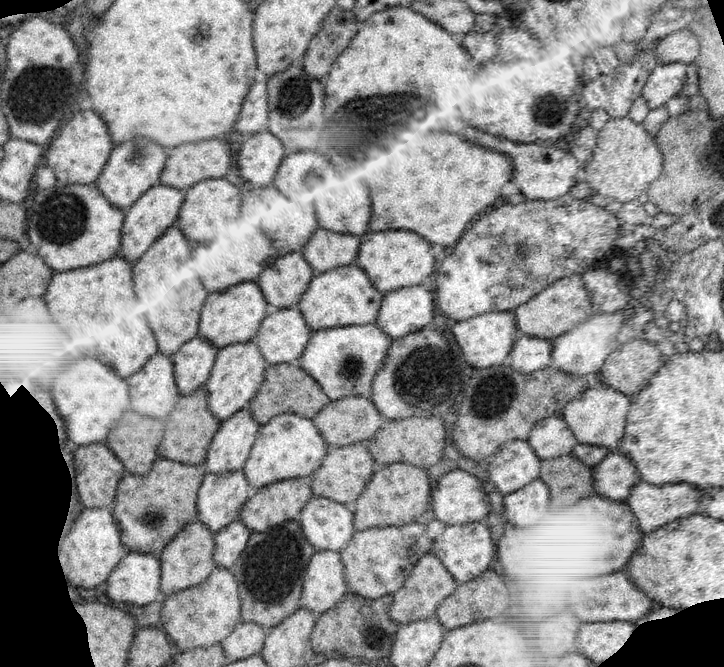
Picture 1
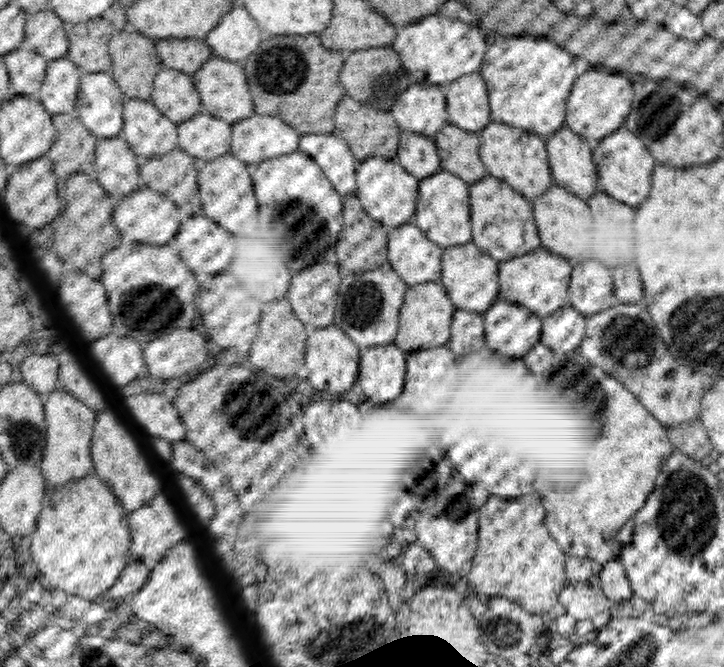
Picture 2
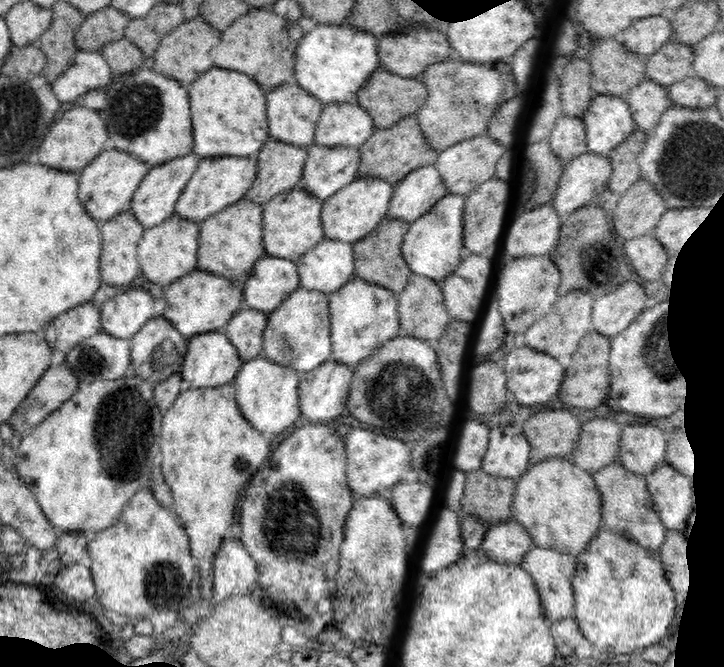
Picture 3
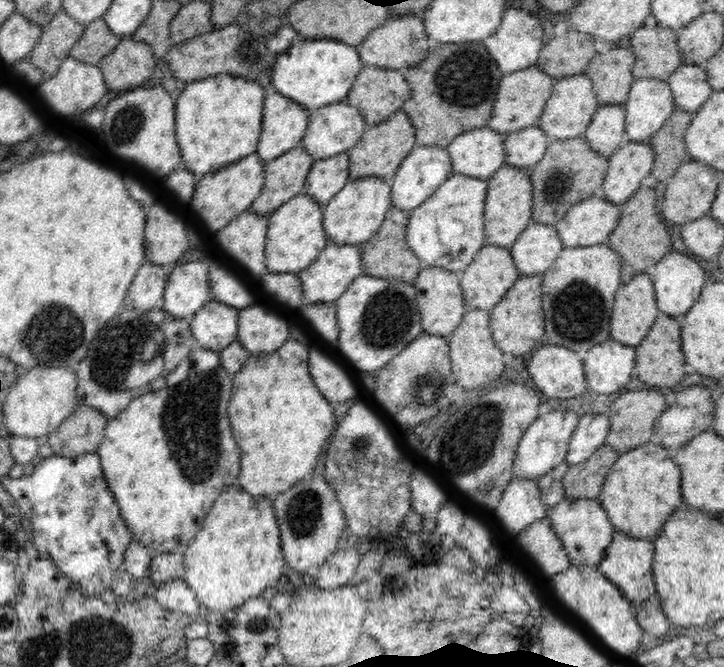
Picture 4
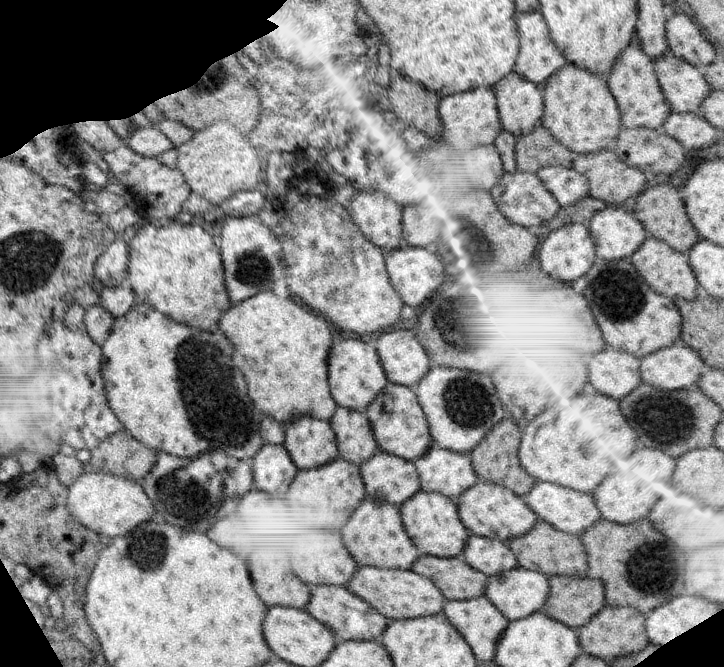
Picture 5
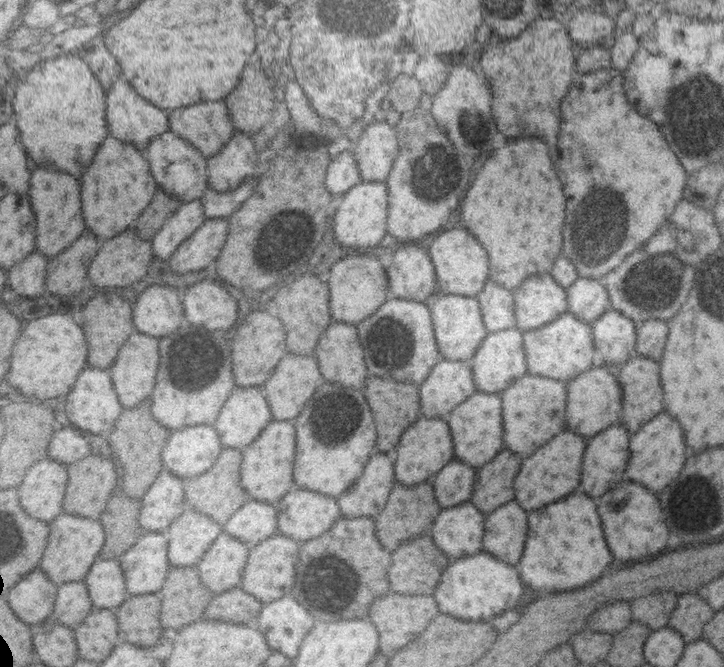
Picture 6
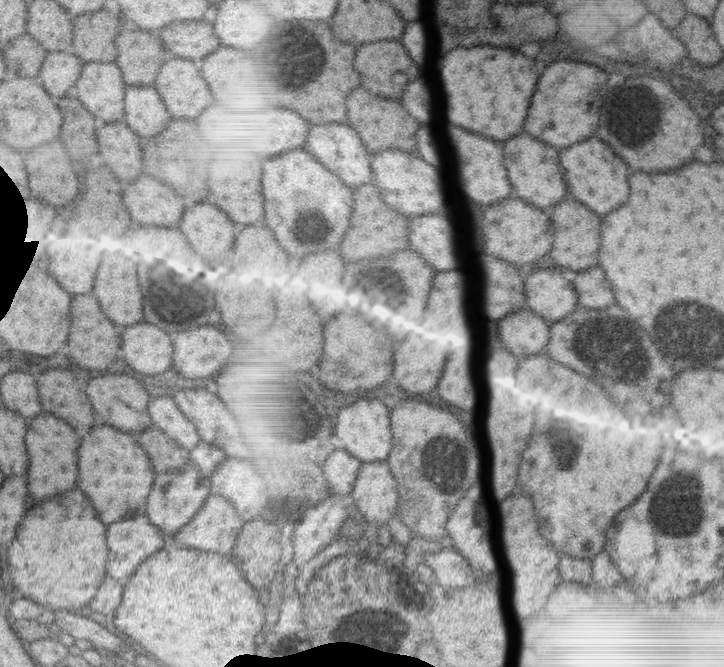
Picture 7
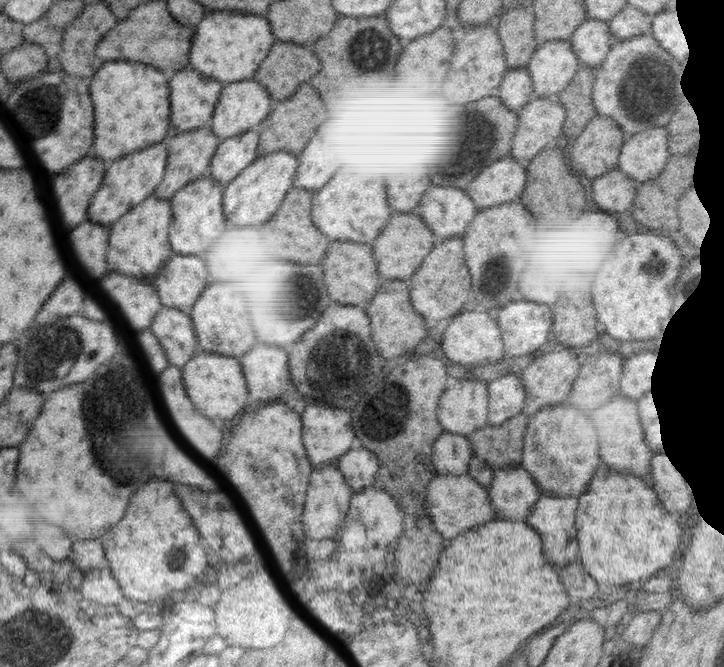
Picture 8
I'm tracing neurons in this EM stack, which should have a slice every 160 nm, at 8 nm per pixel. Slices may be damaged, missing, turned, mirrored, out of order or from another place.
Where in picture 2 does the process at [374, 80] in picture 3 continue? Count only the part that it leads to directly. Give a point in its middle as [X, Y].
[377, 76]

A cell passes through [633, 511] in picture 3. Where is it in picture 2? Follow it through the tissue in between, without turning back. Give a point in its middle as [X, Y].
[72, 424]

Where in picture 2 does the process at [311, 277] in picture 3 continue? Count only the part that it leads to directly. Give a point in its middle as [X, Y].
[417, 259]

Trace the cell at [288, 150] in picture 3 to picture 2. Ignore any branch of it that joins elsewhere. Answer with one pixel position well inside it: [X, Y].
[460, 149]

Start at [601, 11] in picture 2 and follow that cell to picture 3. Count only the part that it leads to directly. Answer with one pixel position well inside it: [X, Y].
[121, 57]

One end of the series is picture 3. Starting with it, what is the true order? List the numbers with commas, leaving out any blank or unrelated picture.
3, 1, 8, 5, 4, 7, 6, 2

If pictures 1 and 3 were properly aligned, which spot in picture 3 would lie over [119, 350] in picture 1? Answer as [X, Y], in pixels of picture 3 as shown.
[284, 103]

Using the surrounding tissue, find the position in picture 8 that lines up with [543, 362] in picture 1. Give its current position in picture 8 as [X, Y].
[379, 476]

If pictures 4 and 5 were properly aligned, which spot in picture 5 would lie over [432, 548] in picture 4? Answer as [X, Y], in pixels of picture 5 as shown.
[336, 171]

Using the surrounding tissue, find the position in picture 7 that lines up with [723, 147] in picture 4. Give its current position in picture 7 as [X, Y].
[17, 129]

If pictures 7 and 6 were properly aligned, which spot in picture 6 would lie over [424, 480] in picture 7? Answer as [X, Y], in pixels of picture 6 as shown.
[409, 158]

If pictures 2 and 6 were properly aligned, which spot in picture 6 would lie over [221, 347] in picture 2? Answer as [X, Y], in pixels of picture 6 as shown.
[255, 311]

